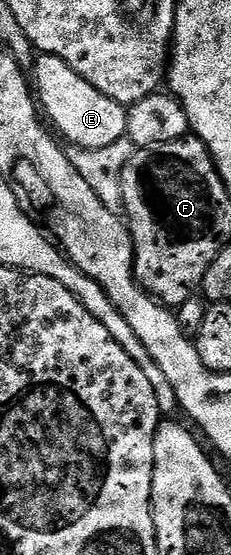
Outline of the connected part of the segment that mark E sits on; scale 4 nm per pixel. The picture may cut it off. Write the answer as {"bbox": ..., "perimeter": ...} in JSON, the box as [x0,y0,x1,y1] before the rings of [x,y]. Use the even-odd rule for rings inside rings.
{"bbox":[33,54,127,148],"perimeter":[[[44,54],[36,59],[33,82],[37,87],[37,102],[49,122],[51,117],[50,125],[60,135],[63,133],[69,141],[75,142],[71,144],[79,148],[101,148],[125,137],[127,107],[97,92],[97,88],[93,88],[93,84],[89,84],[80,74],[73,72],[73,68],[65,64],[65,60],[52,54]]]}

